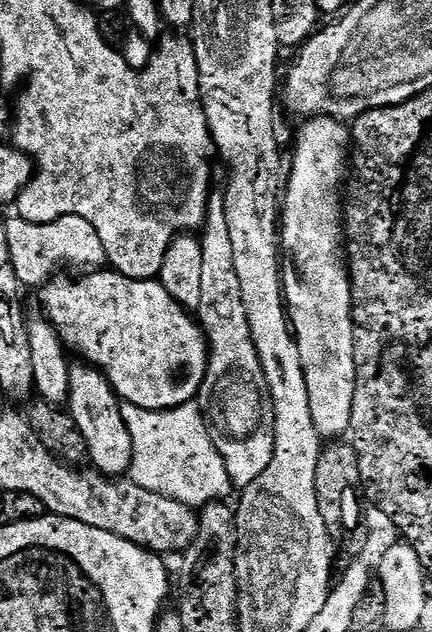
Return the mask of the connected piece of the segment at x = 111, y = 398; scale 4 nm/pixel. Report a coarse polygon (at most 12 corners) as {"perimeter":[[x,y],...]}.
{"perimeter":[[71,367],[68,411],[93,471],[125,477],[132,460],[114,387]]}

